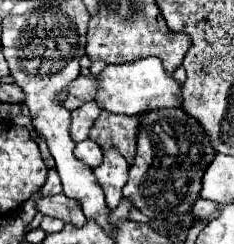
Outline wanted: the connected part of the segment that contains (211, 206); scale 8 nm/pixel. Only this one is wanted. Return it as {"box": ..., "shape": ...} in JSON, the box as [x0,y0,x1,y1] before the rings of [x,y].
{"box":[191,198,217,218],"shape":[[[199,198],[199,200],[193,204],[193,210],[191,210],[191,212],[193,212],[195,216],[199,216],[199,218],[207,218],[215,208],[217,208],[215,202],[207,202],[207,200]]]}

